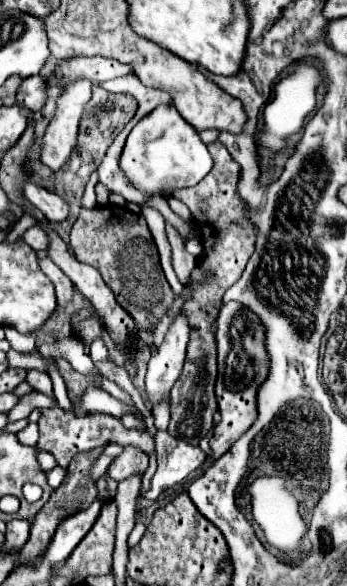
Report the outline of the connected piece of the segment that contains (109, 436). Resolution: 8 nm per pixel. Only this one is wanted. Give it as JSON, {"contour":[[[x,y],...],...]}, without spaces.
{"contour":[[[59,406],[55,408],[45,408],[43,410],[43,416],[39,420],[39,448],[41,450],[47,450],[55,456],[57,464],[67,468],[69,462],[73,460],[75,454],[79,452],[89,452],[97,446],[103,446],[103,444],[119,444],[119,446],[135,446],[139,450],[145,450],[147,456],[151,456],[155,452],[155,442],[151,438],[149,432],[137,432],[137,430],[127,430],[121,420],[109,416],[109,414],[101,414],[101,412],[95,412],[95,414],[89,414],[89,416],[75,416],[71,412],[63,412]]]}

